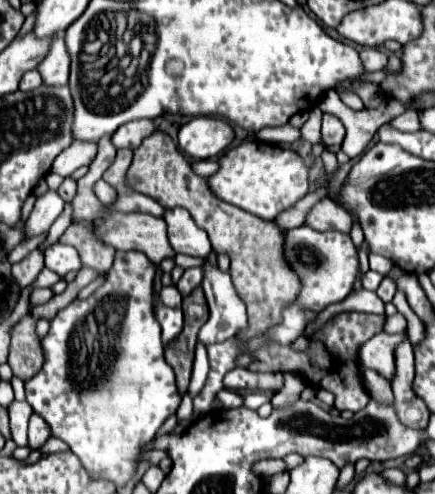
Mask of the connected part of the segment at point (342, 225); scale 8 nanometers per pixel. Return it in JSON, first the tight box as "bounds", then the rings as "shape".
{"bounds":[304,196,352,232],"shape":[[[324,196],[318,204],[312,206],[312,210],[308,212],[304,224],[310,226],[310,228],[314,228],[314,230],[350,232],[352,218],[350,218],[350,214],[340,204],[336,204],[328,196]]]}

